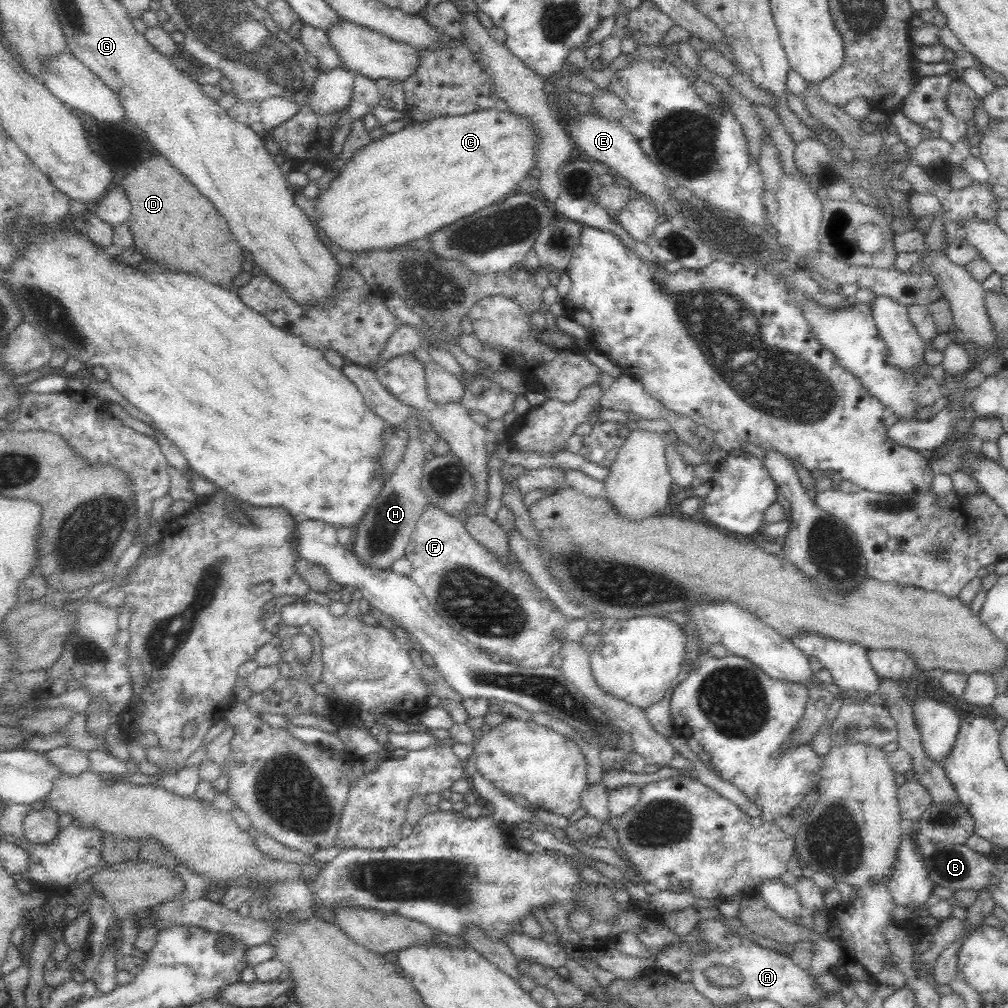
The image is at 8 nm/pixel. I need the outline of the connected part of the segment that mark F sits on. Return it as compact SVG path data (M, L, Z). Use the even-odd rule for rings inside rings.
M429 503L424 508L422 518L416 523L404 557L413 566L410 580L422 589L436 613L474 647L502 662L513 663L519 667L539 669L550 666L555 657L562 656L560 650L563 639L559 634L564 632L571 620L562 614L547 595L531 581L531 577L520 565L515 553L513 551L510 553L512 556L508 560L492 554L491 550L484 548L464 528L460 519Z

